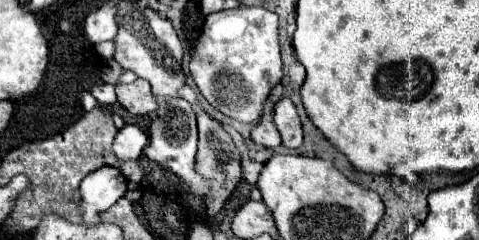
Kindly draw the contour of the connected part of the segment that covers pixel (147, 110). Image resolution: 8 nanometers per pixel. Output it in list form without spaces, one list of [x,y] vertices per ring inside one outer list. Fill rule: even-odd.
[[[136,80],[132,84],[116,84],[118,102],[132,114],[144,116],[156,112],[158,104],[150,92],[150,84],[146,80]]]

